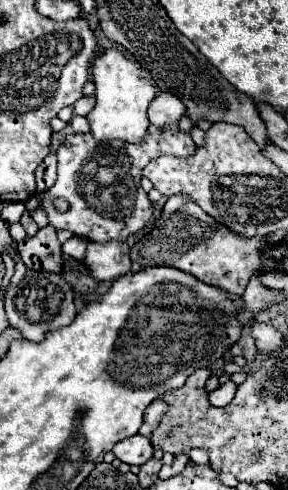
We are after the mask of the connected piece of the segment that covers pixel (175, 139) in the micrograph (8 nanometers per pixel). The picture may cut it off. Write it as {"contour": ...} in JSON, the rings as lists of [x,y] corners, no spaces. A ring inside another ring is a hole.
{"contour":[[[162,129],[162,131],[154,131],[148,133],[144,137],[144,143],[132,145],[132,143],[120,143],[120,141],[108,141],[108,147],[100,147],[100,143],[96,143],[96,139],[92,139],[90,133],[74,133],[68,135],[66,141],[58,147],[56,157],[58,157],[58,179],[56,183],[46,191],[44,199],[40,201],[40,207],[44,207],[44,211],[48,213],[48,221],[56,231],[68,229],[70,233],[84,237],[88,241],[126,241],[128,235],[140,231],[150,219],[152,219],[152,201],[148,199],[148,195],[142,191],[140,187],[140,179],[142,179],[142,169],[144,165],[160,155],[180,155],[180,157],[188,157],[192,155],[196,149],[192,137],[188,133],[176,131],[172,133],[170,129]],[[54,197],[64,197],[66,201],[70,201],[70,211],[60,213],[54,209],[52,199]]]}

